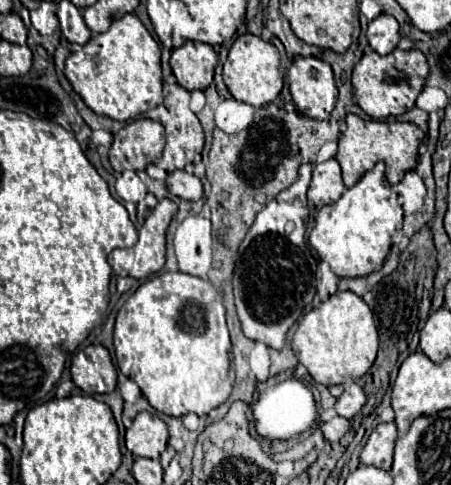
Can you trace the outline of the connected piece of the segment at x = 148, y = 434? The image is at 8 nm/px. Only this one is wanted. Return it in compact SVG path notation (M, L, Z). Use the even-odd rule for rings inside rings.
M146 411L138 413L132 427L126 431L126 447L136 457L160 461L162 451L168 447L168 429L158 415Z

